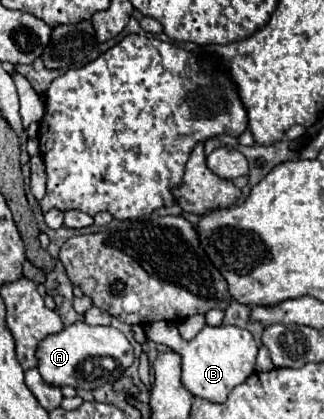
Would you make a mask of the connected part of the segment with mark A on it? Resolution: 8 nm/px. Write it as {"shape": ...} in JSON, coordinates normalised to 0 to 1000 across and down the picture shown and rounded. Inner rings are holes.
{"shape":[[[235,768],[222,778],[204,778],[191,792],[142,802],[130,816],[117,816],[111,854],[111,878],[142,916],[173,926],[222,921],[235,931],[290,931],[370,902],[407,869],[414,840],[395,807],[370,788],[346,778],[278,778],[265,768]]]}

